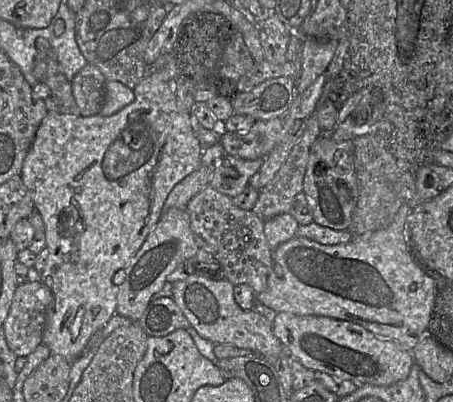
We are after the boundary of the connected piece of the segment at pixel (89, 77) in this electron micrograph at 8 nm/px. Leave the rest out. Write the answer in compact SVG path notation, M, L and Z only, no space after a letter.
M87 63L71 80L72 94L82 116L99 114L104 101L105 76Z

